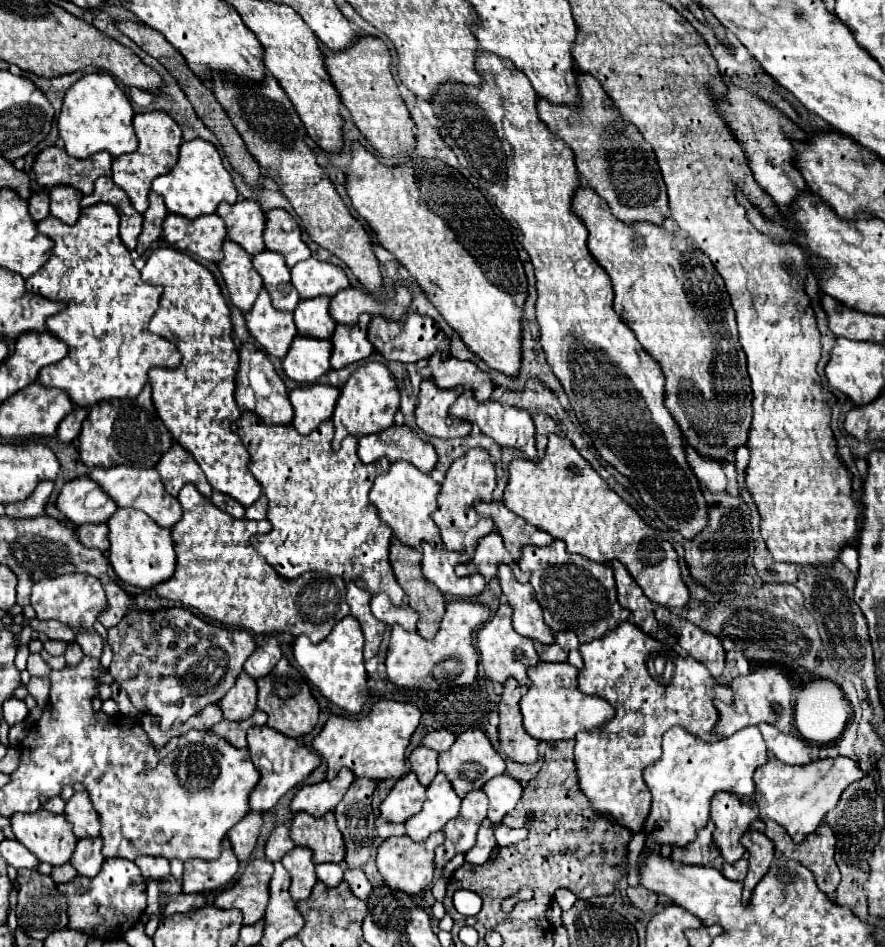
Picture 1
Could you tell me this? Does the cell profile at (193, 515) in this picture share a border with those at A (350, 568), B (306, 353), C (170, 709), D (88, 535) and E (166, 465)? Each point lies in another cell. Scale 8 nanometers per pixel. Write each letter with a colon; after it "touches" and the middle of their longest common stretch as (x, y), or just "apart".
A: touches (296, 576)
B: apart
C: touches (244, 629)
D: apart
E: touches (196, 487)

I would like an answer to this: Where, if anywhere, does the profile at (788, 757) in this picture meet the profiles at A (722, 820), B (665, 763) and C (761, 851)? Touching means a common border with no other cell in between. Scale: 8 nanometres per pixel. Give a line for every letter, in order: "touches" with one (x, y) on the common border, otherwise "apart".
A: apart
B: touches (763, 738)
C: apart

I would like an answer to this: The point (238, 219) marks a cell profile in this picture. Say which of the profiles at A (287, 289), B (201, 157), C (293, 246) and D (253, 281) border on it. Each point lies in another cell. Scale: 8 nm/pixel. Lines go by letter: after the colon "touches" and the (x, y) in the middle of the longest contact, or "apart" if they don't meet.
A: touches (258, 252)
B: touches (226, 202)
C: touches (263, 231)
D: touches (239, 246)

